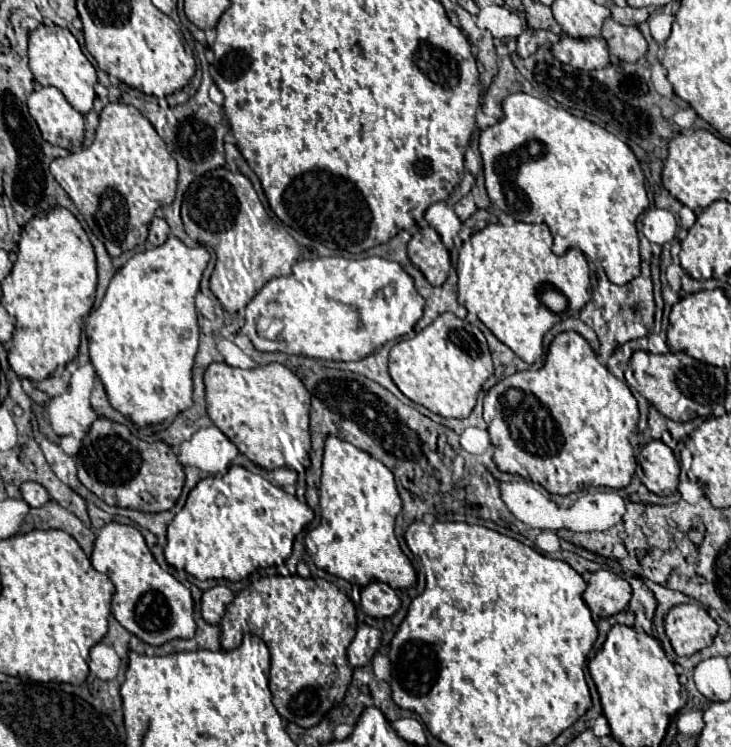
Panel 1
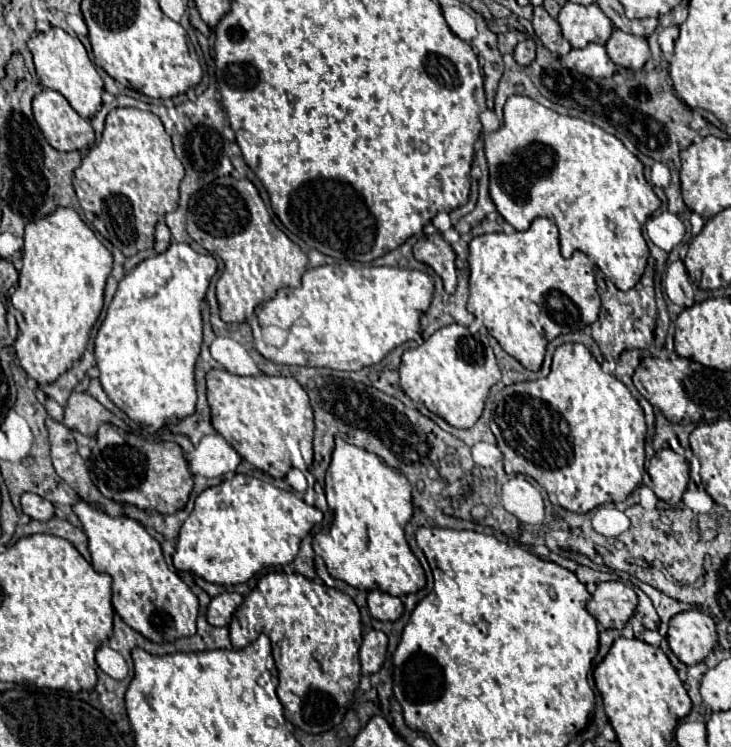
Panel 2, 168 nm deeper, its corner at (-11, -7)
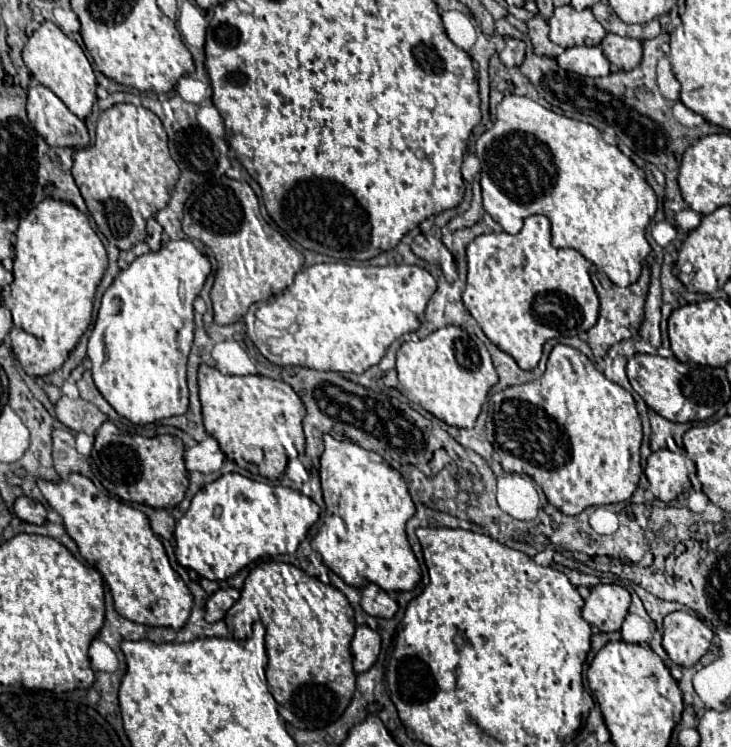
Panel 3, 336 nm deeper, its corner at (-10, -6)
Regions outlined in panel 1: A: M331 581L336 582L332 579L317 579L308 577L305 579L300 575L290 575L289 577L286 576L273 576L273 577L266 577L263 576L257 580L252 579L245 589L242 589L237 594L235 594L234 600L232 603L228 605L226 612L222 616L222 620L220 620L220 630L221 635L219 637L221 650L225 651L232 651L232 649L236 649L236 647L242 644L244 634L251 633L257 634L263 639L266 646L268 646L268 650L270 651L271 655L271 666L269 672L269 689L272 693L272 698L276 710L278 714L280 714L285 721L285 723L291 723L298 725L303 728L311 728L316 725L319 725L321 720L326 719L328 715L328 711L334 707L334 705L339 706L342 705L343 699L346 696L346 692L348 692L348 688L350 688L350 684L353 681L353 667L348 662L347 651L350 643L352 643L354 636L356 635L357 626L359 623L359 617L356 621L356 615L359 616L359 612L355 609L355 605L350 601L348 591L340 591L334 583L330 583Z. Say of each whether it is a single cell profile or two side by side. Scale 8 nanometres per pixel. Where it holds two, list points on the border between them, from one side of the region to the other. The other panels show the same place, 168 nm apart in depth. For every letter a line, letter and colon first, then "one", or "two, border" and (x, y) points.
A: one

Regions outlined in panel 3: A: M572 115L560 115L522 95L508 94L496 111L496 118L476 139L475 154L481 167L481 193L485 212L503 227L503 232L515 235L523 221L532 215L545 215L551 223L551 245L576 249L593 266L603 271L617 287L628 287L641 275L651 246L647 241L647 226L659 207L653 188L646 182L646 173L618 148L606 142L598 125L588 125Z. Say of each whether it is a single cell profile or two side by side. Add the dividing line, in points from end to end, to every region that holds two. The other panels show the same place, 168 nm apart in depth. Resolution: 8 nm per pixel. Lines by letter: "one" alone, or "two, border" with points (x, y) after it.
A: one

